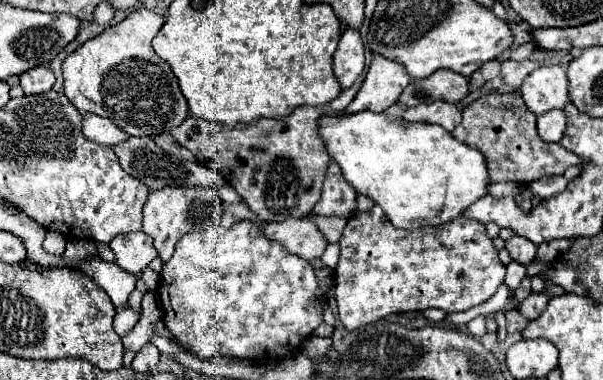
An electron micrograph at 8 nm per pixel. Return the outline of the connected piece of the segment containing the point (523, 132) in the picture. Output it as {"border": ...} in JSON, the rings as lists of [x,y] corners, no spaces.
{"border":[[[487,94],[471,102],[463,110],[463,122],[453,130],[453,136],[461,142],[467,142],[473,148],[479,148],[489,162],[491,182],[523,182],[531,184],[543,176],[563,174],[573,164],[583,164],[579,156],[567,152],[561,144],[543,142],[535,128],[535,114],[527,110],[519,94]]]}

